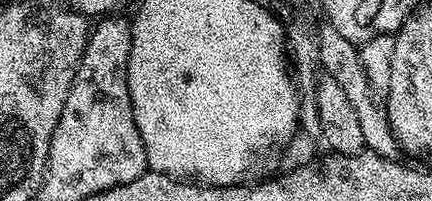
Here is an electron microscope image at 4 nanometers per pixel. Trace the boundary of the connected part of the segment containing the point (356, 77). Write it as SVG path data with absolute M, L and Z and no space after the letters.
M325 20L319 22L320 24L317 23L316 26L316 33L321 69L329 78L336 80L336 84L340 84L340 88L344 88L344 96L348 96L348 100L352 100L352 108L356 108L356 116L360 116L360 129L364 132L366 149L385 158L394 158L399 153L400 147L398 141L394 139L390 121L386 118L385 105L379 99L378 102L374 99L377 97L372 93L370 82L362 67L359 47L355 43L344 40L344 36L340 36L340 32L336 32L336 28L332 28L330 22Z

